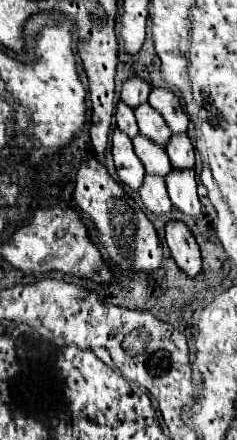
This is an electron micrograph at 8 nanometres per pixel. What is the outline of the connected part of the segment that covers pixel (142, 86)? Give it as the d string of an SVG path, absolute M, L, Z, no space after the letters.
M132 74L122 82L122 100L132 108L146 102L148 94L150 94L150 84L138 74Z

